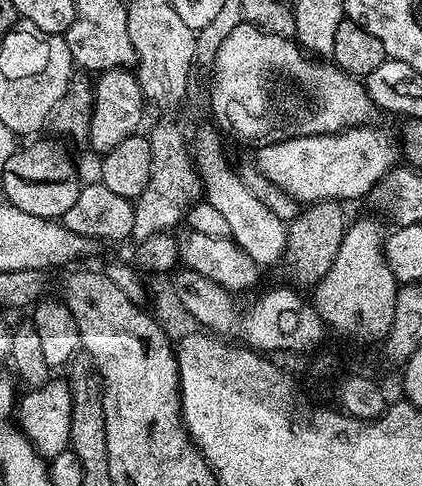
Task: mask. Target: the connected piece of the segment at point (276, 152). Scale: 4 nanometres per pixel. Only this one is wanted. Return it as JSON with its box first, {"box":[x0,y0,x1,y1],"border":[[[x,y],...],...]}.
{"box":[255,123,401,203],"border":[[[368,123],[366,125],[358,125],[355,129],[342,129],[339,133],[322,133],[321,135],[309,135],[308,137],[294,137],[288,141],[278,141],[272,145],[262,146],[262,148],[256,152],[259,154],[255,157],[255,165],[259,168],[259,170],[257,170],[258,176],[265,178],[266,181],[271,181],[278,189],[287,192],[288,195],[298,203],[314,203],[317,201],[337,201],[340,203],[358,202],[360,199],[356,197],[355,193],[358,193],[361,199],[366,198],[368,194],[374,190],[375,186],[396,168],[395,160],[400,160],[401,157],[400,146],[396,144],[396,142],[394,145],[381,130],[374,129],[373,126],[374,124]]]}

